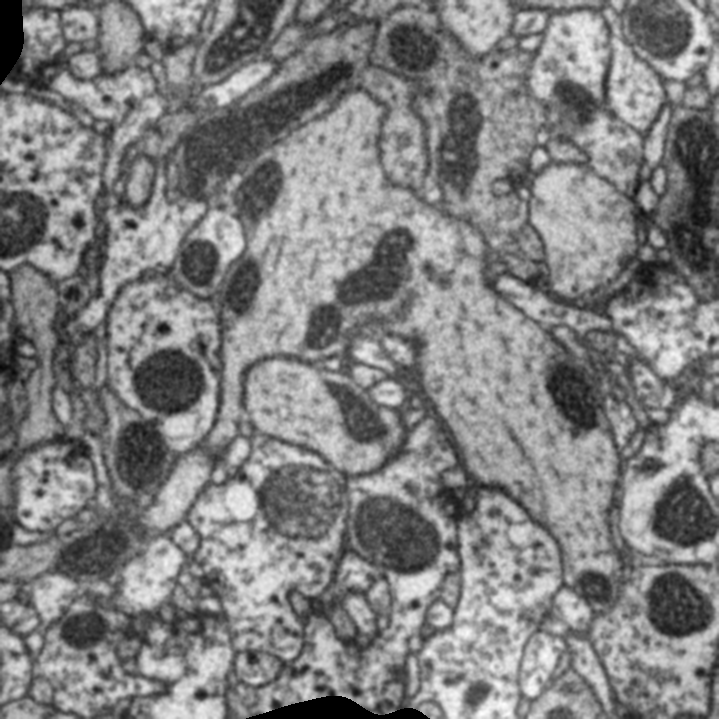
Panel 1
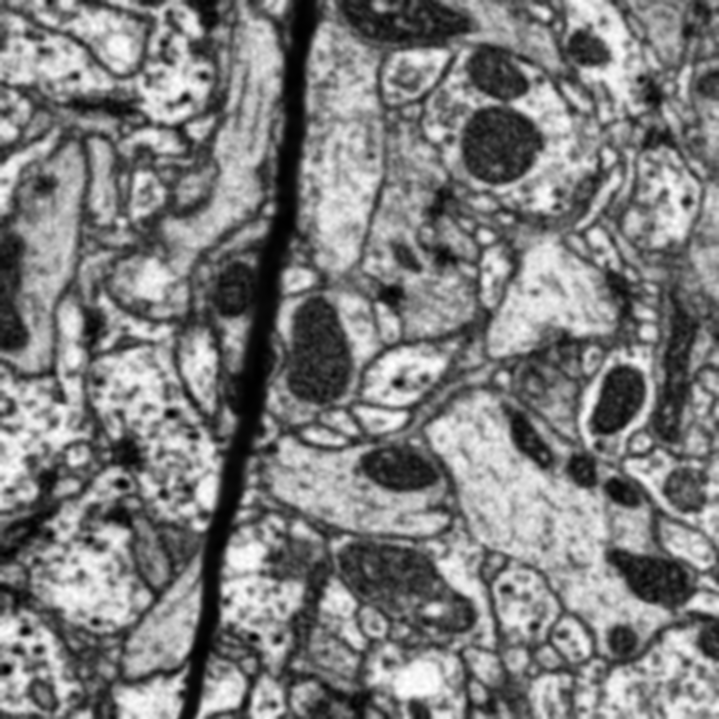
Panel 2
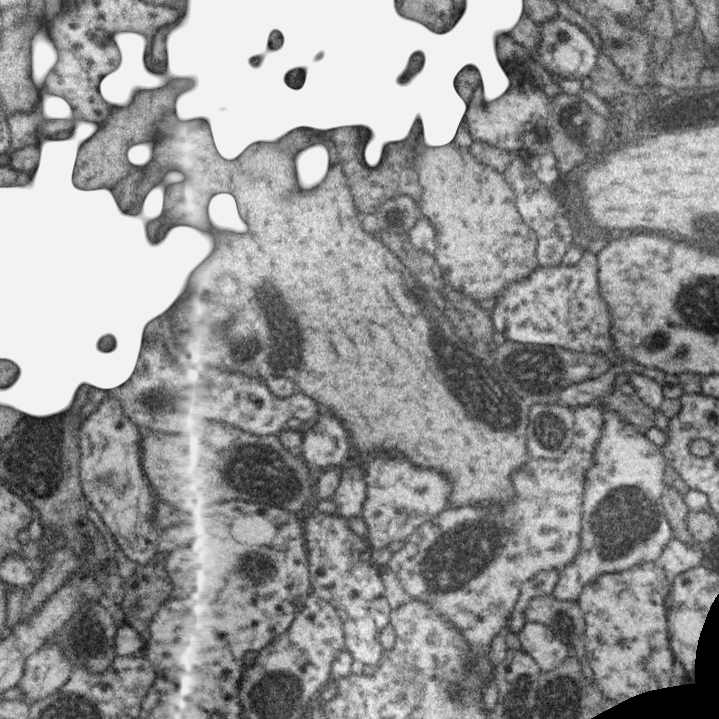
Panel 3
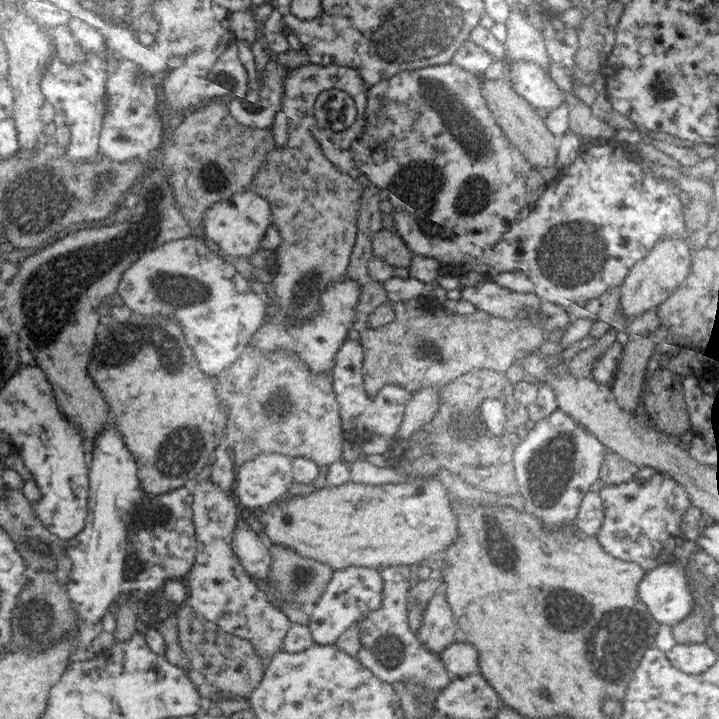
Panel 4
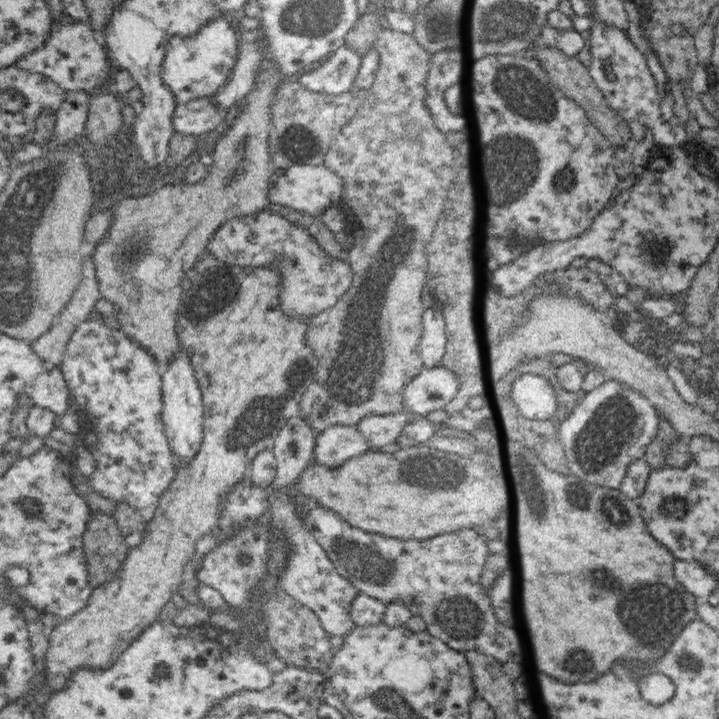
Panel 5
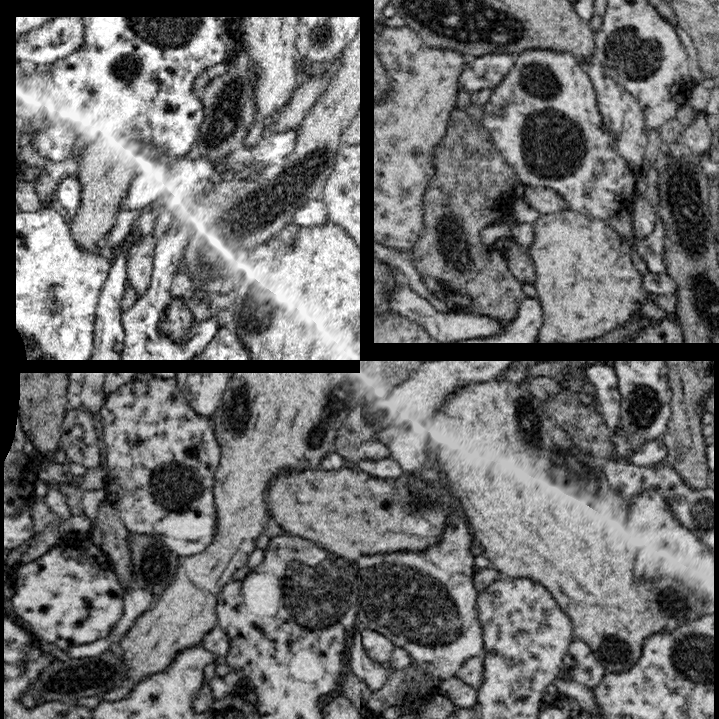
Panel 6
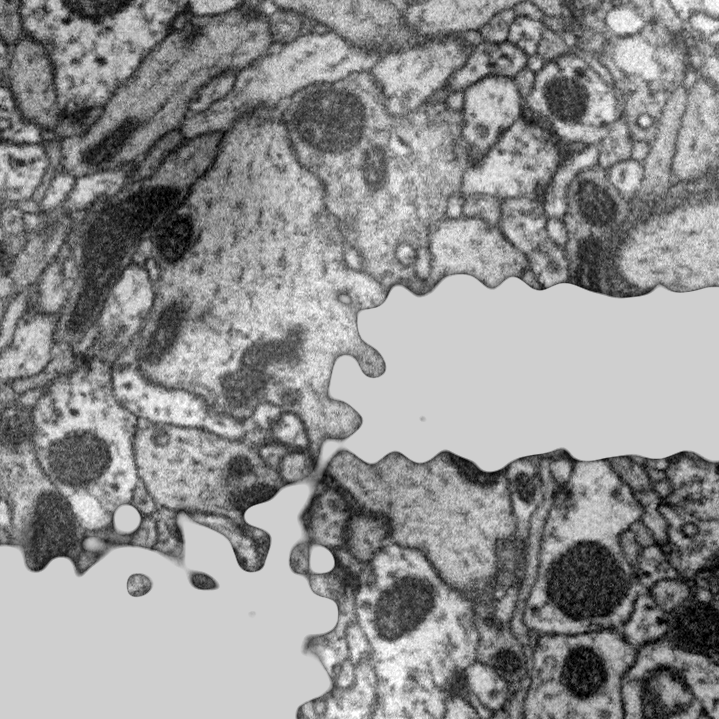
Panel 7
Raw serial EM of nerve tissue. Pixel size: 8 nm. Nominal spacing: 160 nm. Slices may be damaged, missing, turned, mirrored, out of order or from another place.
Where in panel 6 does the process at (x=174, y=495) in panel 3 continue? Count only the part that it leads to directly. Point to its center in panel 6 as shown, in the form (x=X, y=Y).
(x=340, y=510)

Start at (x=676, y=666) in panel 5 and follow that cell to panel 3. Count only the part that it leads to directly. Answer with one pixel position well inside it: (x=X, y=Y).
(x=628, y=653)

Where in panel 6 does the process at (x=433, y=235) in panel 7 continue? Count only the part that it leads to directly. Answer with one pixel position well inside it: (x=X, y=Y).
(x=585, y=275)

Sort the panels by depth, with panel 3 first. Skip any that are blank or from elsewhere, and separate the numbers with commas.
3, 7, 1, 6, 2, 5, 4

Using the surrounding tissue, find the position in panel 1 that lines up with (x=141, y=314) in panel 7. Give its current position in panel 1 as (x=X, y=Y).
(x=234, y=238)

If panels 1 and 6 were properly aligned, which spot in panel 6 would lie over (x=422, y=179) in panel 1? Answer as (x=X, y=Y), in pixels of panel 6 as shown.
(x=411, y=226)

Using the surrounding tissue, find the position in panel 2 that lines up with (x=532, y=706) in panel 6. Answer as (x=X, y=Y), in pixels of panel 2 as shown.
(x=529, y=686)

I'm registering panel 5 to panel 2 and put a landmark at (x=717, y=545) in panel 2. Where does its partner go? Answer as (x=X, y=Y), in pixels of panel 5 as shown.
(x=704, y=572)

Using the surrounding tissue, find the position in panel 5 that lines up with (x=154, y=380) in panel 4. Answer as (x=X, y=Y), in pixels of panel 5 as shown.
(x=227, y=345)

